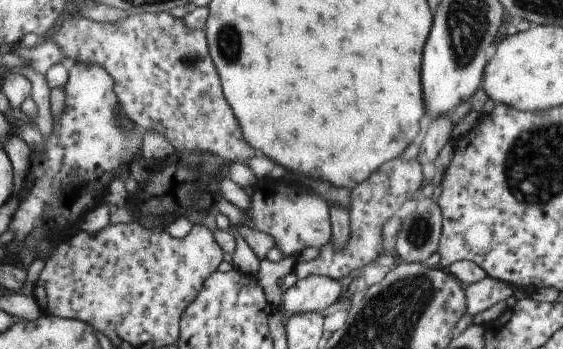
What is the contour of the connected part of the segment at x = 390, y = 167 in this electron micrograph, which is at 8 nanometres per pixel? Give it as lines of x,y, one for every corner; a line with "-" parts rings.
391,159
377,167
363,182
348,189
349,193
349,234
341,248
335,248
331,238
323,246
318,248
319,253
315,258
307,262
296,262
292,271
297,278
302,279
308,276
321,275
332,278
333,280
344,281
344,277
364,267
369,263
375,262
377,257
386,251
385,244
381,240
381,228
383,221
387,220
399,206
409,200
413,192
419,188
421,182
421,166
417,159
406,160
400,164

